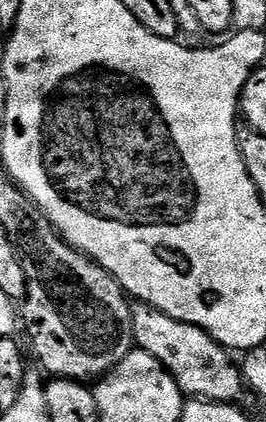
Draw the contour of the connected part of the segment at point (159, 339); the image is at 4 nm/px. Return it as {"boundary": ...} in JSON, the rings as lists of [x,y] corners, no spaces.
{"boundary":[[[135,303],[131,306],[131,322],[133,323],[133,335],[135,336],[135,345],[144,349],[177,383],[177,387],[182,391],[184,398],[202,399],[204,401],[220,401],[222,405],[242,402],[243,393],[248,392],[247,382],[243,379],[243,370],[238,364],[231,362],[232,354],[218,345],[210,335],[201,327],[181,323],[161,311],[157,311],[152,305]]]}

